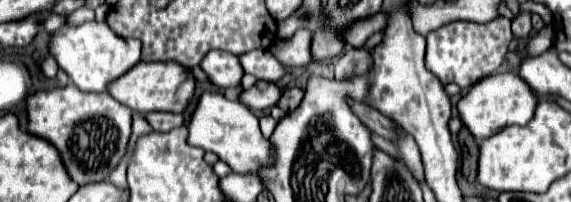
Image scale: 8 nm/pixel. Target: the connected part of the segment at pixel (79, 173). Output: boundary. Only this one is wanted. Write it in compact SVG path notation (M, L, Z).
M73 83L53 91L39 91L27 99L29 133L51 141L71 175L79 185L105 181L109 171L117 167L131 131L131 111L109 93L85 93Z

